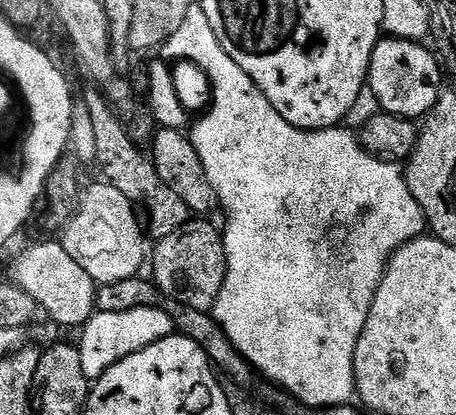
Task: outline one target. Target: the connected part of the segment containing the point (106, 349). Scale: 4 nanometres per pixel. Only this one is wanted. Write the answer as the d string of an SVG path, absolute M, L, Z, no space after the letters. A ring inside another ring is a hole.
M160 306L142 307L128 310L126 313L102 313L97 311L82 325L79 333L78 347L82 354L82 374L90 382L94 382L114 362L122 362L122 358L130 358L130 354L138 354L146 350L146 346L154 346L154 342L162 342L162 338L173 335L173 319ZM84 332L84 333L83 333Z

